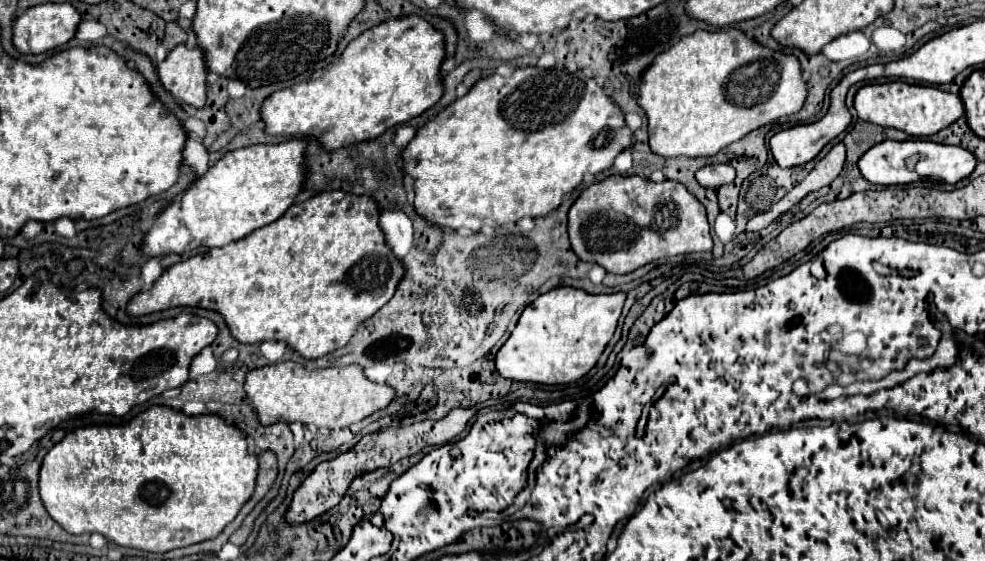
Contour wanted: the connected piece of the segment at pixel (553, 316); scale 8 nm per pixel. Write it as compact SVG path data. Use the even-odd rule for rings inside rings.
M559 286L545 294L541 294L535 302L531 302L519 322L515 324L513 332L499 348L495 356L495 368L503 378L519 380L519 382L535 382L535 384L569 384L585 376L599 360L601 352L605 350L607 342L613 338L617 328L617 320L621 316L621 308L625 302L623 292L615 294L587 294L583 290Z

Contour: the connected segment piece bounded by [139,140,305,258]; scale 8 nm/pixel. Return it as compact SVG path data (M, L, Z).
M305 140L281 144L255 144L227 152L183 194L181 202L171 202L145 232L141 252L145 256L183 254L201 246L225 246L241 240L253 230L275 222L295 202L303 190Z

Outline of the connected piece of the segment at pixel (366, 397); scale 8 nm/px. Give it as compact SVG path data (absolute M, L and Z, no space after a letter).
M277 362L251 370L245 380L245 394L251 400L261 426L275 422L301 422L315 424L317 428L343 428L387 408L395 396L395 390L387 384L367 380L359 366L309 372L295 362Z

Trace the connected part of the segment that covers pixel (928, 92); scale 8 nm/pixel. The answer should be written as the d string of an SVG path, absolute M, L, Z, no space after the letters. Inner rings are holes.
M895 80L885 84L867 84L859 88L859 92L855 94L855 110L861 120L885 128L897 128L907 132L909 136L931 136L963 116L963 102L957 94L943 92L935 86L919 86Z

